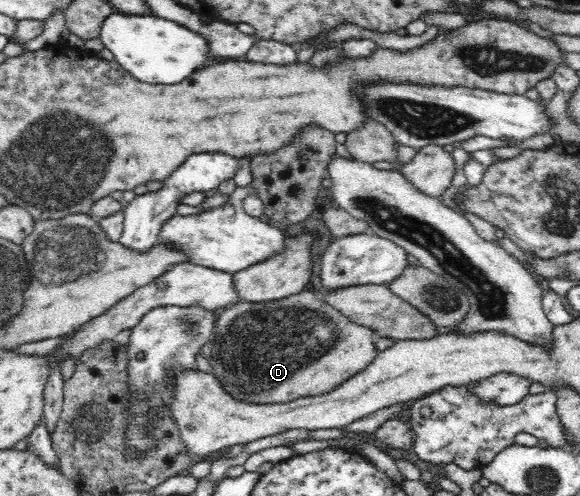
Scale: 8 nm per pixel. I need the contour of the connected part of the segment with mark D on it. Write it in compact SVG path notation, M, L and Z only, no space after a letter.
M305 289L268 303L240 301L224 308L215 321L211 355L207 360L211 373L233 399L254 404L292 403L302 397L328 395L348 378L366 369L378 354L374 346L375 335L370 328L358 325L326 303L321 292Z

